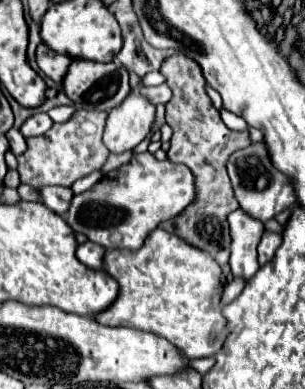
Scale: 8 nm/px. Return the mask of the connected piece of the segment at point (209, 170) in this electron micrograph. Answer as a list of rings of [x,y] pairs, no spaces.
[[[173,54],[163,62],[161,74],[167,78],[167,86],[173,90],[173,98],[167,104],[167,124],[173,128],[171,148],[167,152],[167,158],[171,162],[181,162],[189,166],[197,186],[195,202],[189,204],[177,218],[163,222],[161,228],[171,230],[179,238],[201,250],[229,248],[231,236],[229,236],[227,214],[239,208],[239,204],[233,196],[225,164],[227,158],[233,154],[233,150],[241,150],[243,146],[251,144],[249,132],[235,132],[223,124],[219,110],[211,104],[205,92],[207,82],[195,60],[187,58],[185,54]]]

